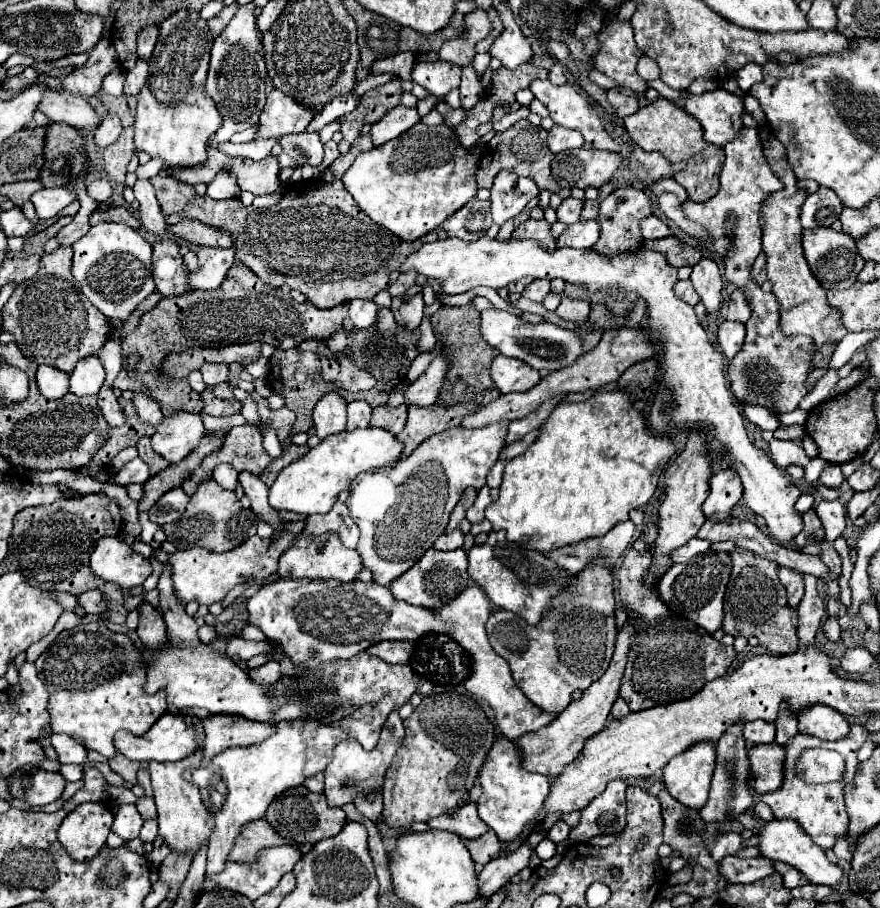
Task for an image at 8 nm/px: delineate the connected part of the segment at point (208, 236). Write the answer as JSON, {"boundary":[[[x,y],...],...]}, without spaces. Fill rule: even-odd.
{"boundary":[[[183,219],[177,225],[173,225],[169,231],[175,233],[177,237],[183,237],[183,239],[195,243],[195,245],[215,245],[215,247],[223,247],[223,249],[231,247],[229,231],[219,229],[219,227],[215,229],[197,219]]]}

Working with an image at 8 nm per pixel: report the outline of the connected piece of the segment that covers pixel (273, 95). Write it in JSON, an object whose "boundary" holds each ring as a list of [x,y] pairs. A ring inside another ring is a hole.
{"boundary":[[[271,91],[267,95],[267,105],[259,119],[259,135],[257,137],[281,137],[287,133],[301,133],[307,129],[311,119],[315,117],[315,109],[305,107],[293,97]]]}

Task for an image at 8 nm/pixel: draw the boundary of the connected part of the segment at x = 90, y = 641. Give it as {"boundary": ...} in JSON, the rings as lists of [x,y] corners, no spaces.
{"boundary":[[[99,621],[81,623],[75,629],[59,633],[57,639],[51,643],[51,647],[43,655],[39,655],[35,667],[39,671],[39,679],[47,685],[49,691],[47,711],[51,715],[51,731],[71,735],[75,741],[83,743],[85,749],[97,751],[107,759],[115,757],[113,735],[119,729],[127,729],[135,735],[143,735],[167,711],[163,691],[155,695],[143,693],[145,667],[139,663],[139,653],[131,637],[125,633],[113,633]]]}

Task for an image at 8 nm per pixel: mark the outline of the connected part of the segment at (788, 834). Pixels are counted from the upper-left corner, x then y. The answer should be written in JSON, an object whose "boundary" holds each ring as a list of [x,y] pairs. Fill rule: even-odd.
{"boundary":[[[771,819],[771,821],[767,821],[767,825],[763,825],[763,829],[757,835],[761,839],[759,841],[759,851],[761,851],[763,857],[777,859],[777,861],[783,861],[783,863],[795,867],[811,883],[833,887],[841,879],[841,875],[843,875],[837,865],[833,865],[833,863],[827,861],[825,851],[819,849],[819,845],[815,845],[811,841],[811,837],[807,837],[807,833],[803,831],[803,827],[799,827],[799,823],[793,821],[793,819]]]}

